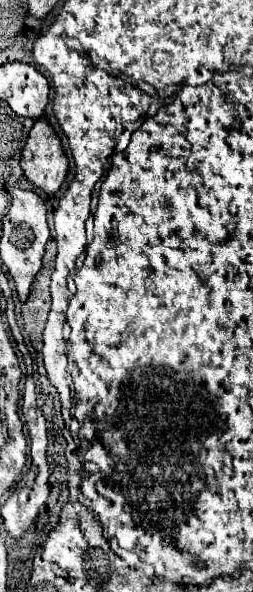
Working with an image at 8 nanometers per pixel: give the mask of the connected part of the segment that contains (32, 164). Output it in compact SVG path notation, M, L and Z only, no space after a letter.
M39 117L23 147L21 169L25 177L45 193L57 193L67 177L69 159L49 121Z

